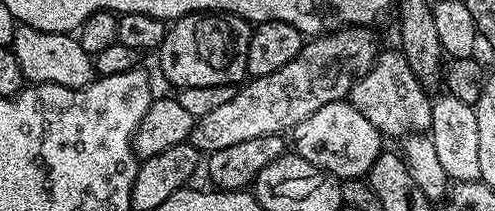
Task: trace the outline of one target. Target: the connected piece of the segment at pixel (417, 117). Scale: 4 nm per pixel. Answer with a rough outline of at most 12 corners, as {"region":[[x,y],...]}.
{"region":[[396,49],[349,89],[382,135],[432,124],[426,87]]}

